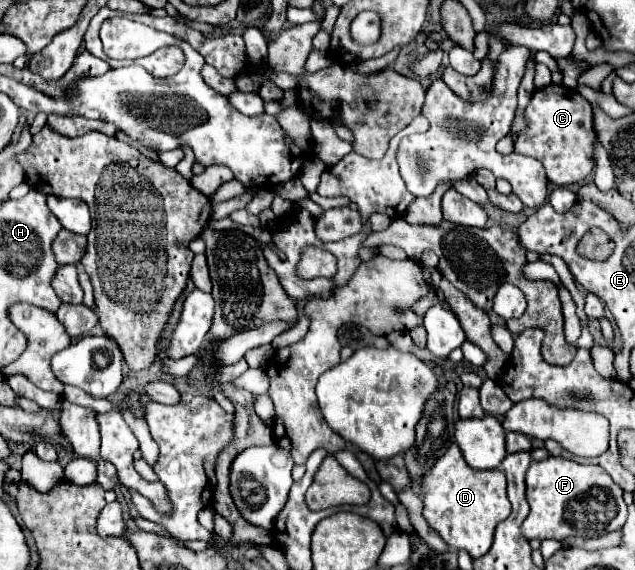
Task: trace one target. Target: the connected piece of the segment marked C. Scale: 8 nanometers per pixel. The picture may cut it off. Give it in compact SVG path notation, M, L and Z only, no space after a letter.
M560 84L536 88L532 92L530 104L526 106L526 118L530 120L530 126L522 134L518 134L514 150L540 160L550 182L554 182L556 186L568 186L584 182L592 174L596 162L596 132L592 120L592 104L586 98L582 98L576 90Z

